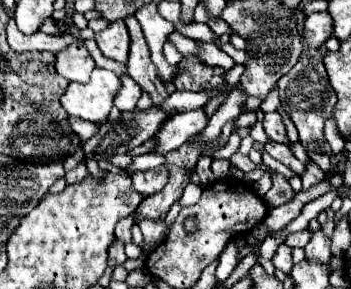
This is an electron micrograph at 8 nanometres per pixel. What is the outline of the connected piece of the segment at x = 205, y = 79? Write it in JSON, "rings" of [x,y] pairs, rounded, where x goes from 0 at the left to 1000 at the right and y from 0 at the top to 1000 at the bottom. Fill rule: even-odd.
{"rings":[[[556,190],[521,197],[510,218],[510,253],[493,266],[499,308],[533,308],[533,315],[590,315],[607,322],[595,356],[578,370],[595,405],[624,377],[624,363],[652,336],[652,287],[641,280],[641,239],[630,232],[601,232],[578,211],[567,211]],[[624,308],[635,308],[624,322]]]}

